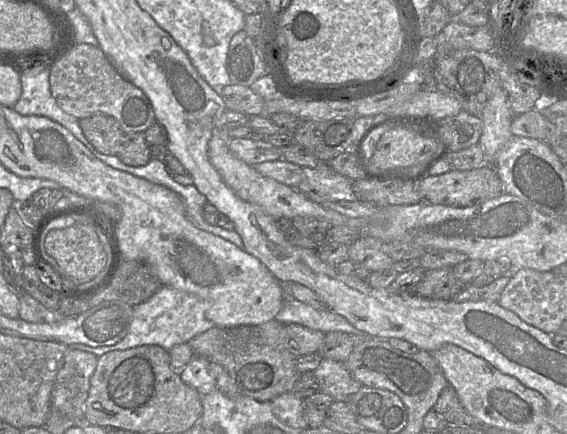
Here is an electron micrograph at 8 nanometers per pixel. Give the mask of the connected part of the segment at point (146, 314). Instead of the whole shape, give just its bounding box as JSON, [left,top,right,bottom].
[68,286,215,357]

